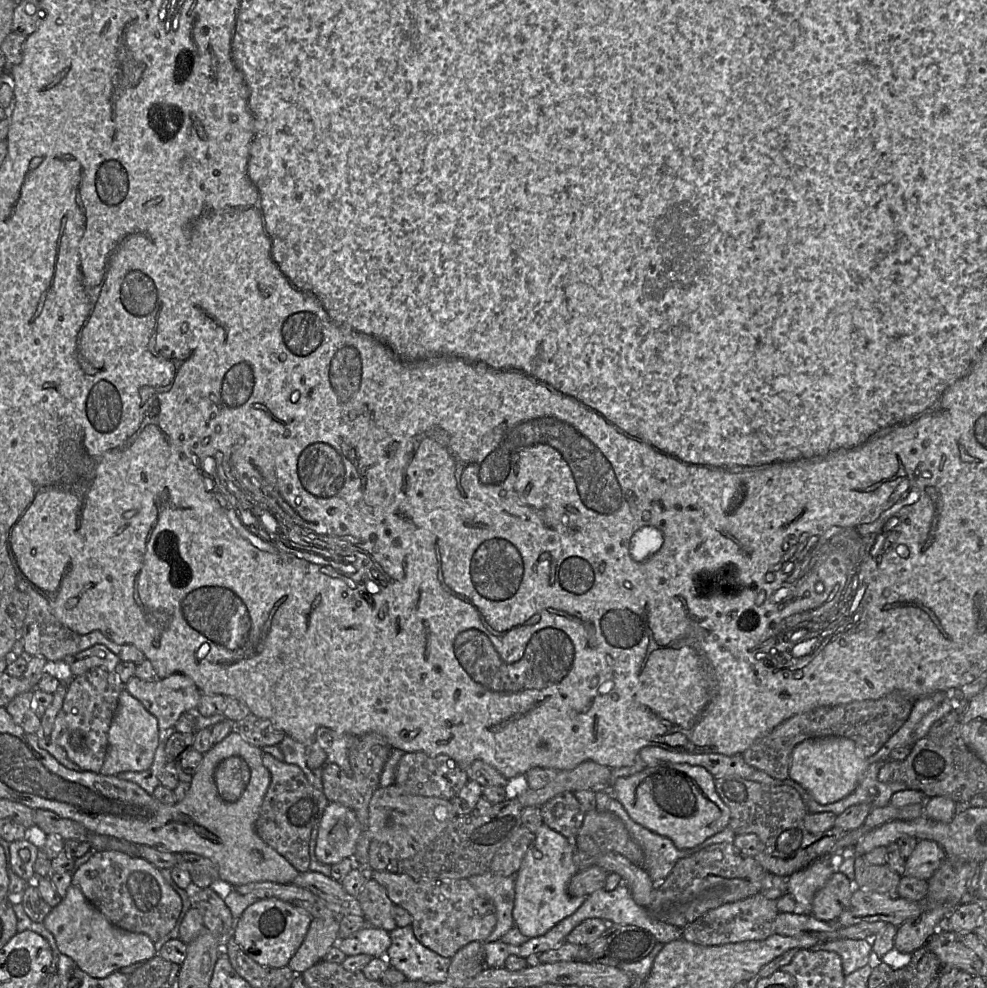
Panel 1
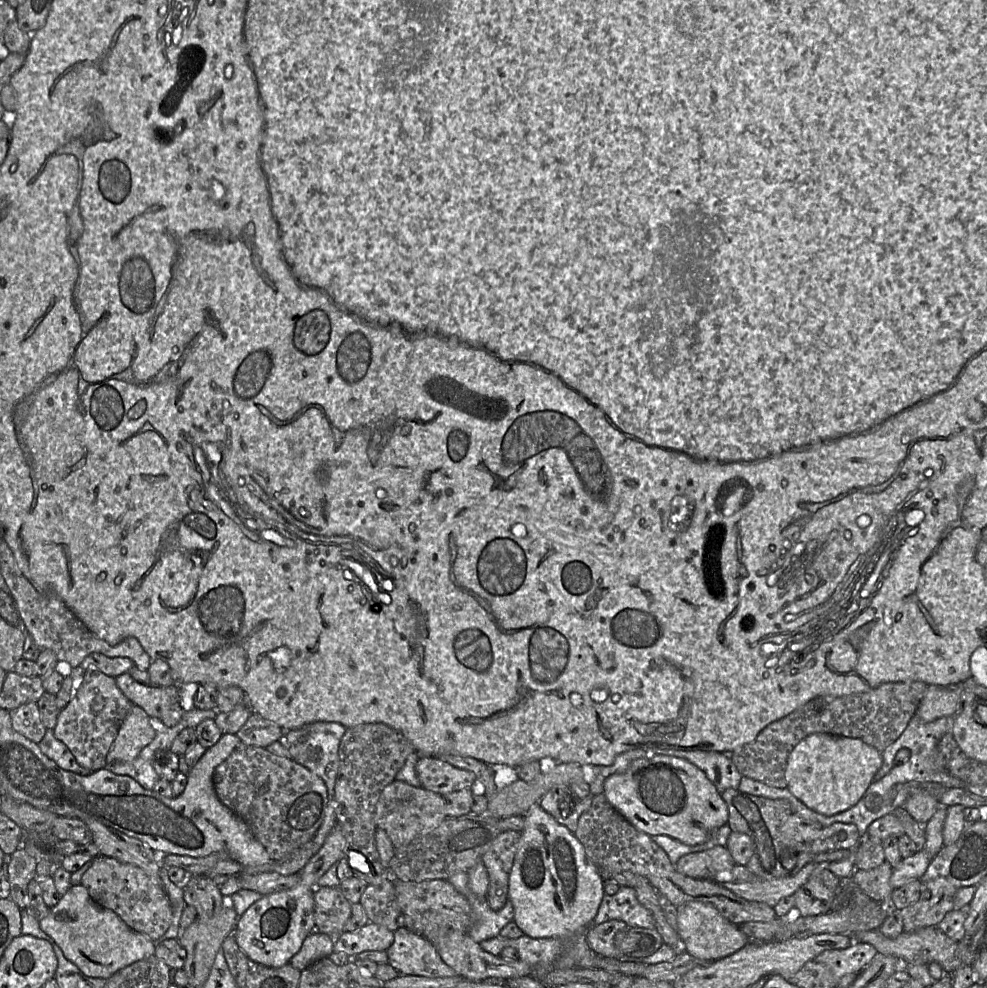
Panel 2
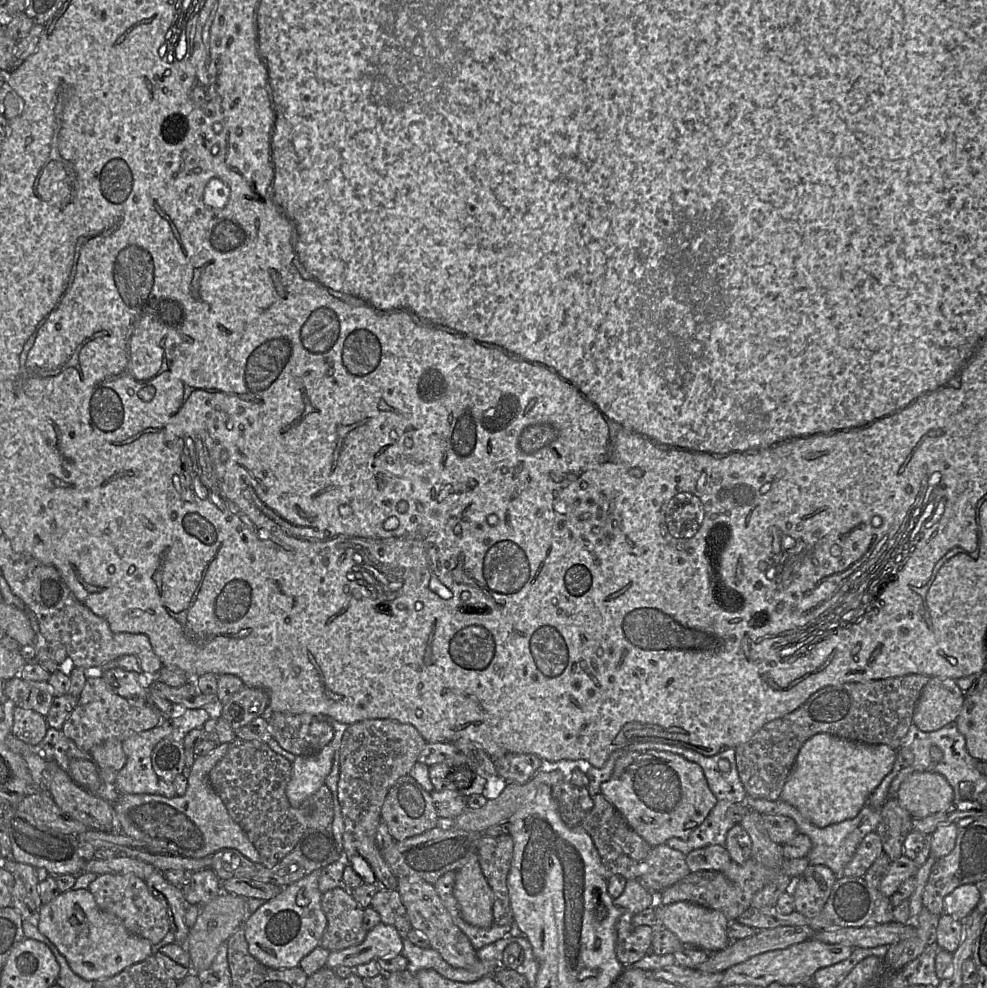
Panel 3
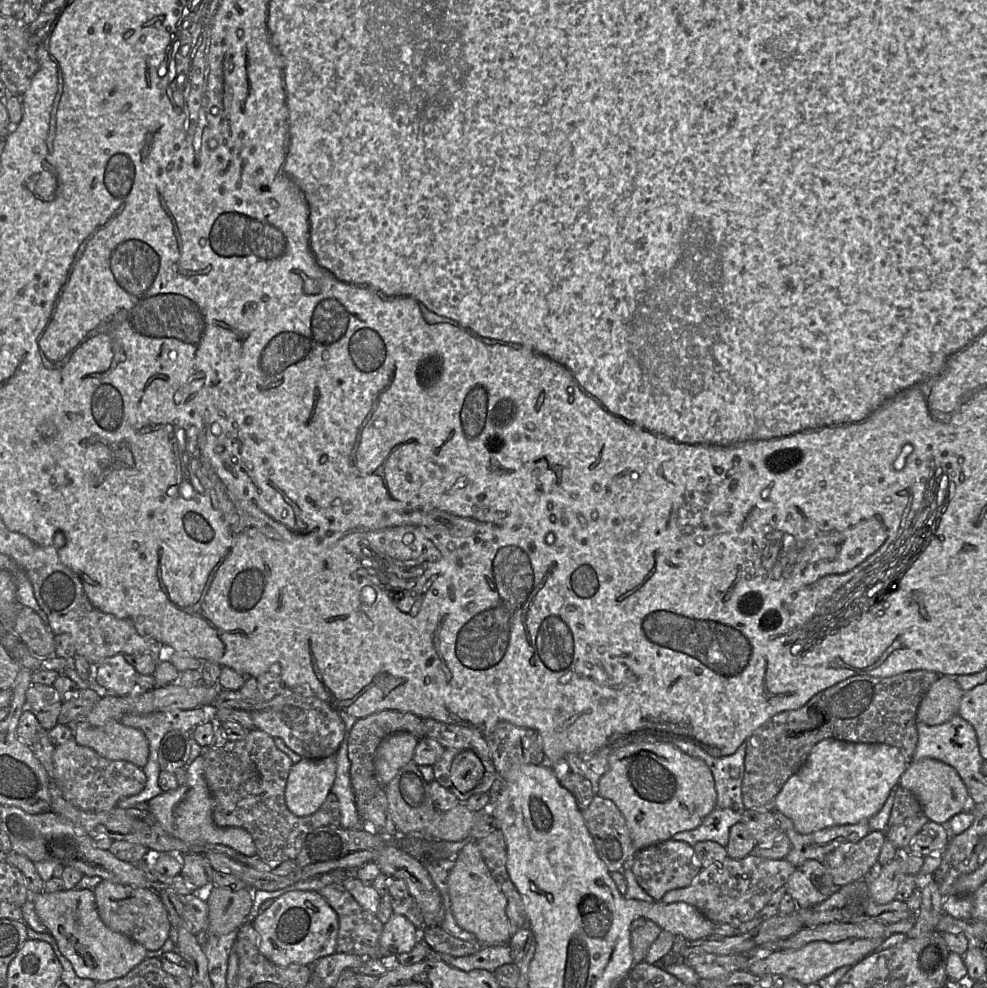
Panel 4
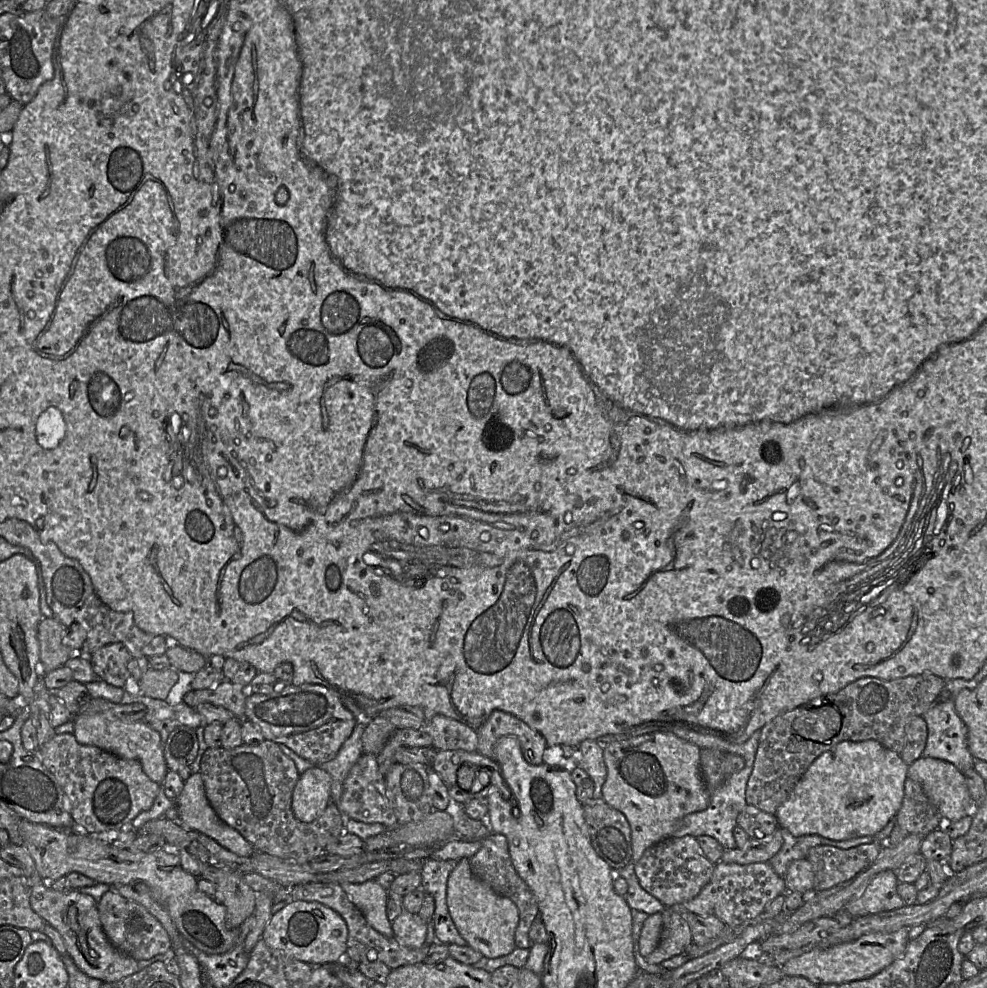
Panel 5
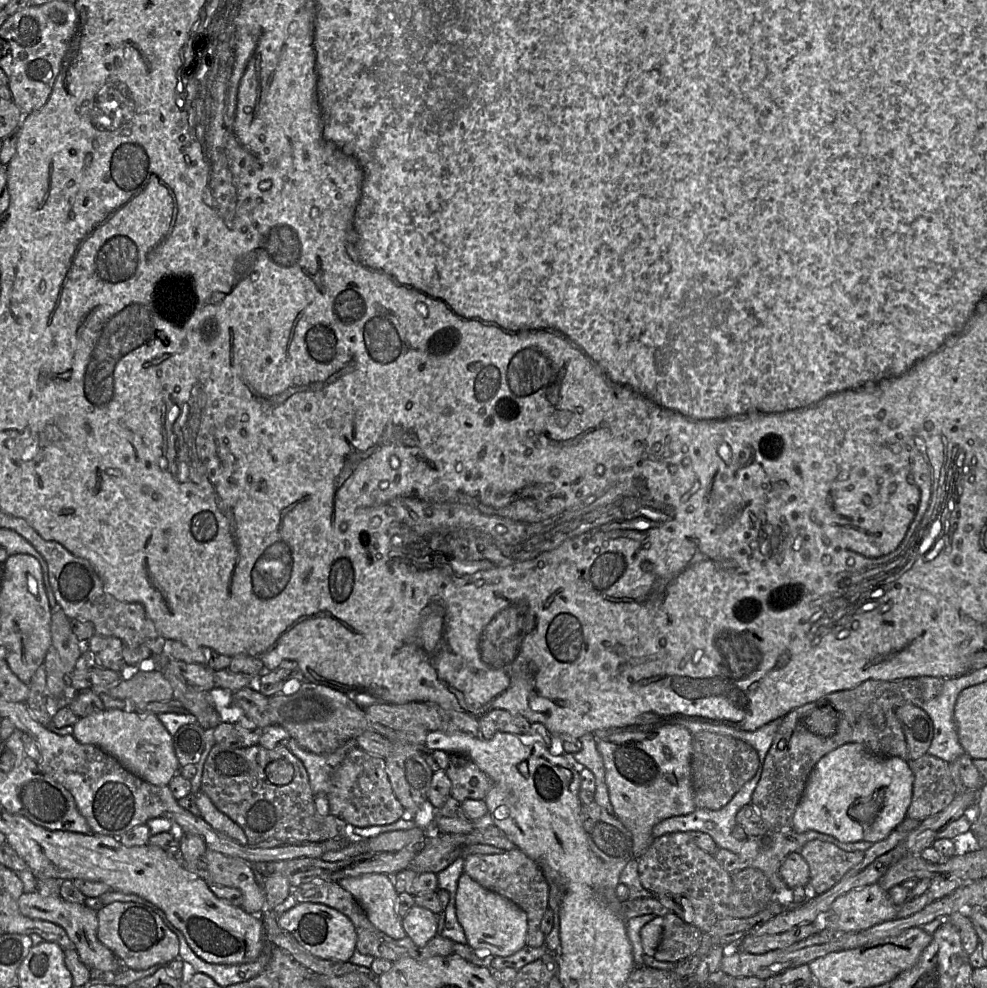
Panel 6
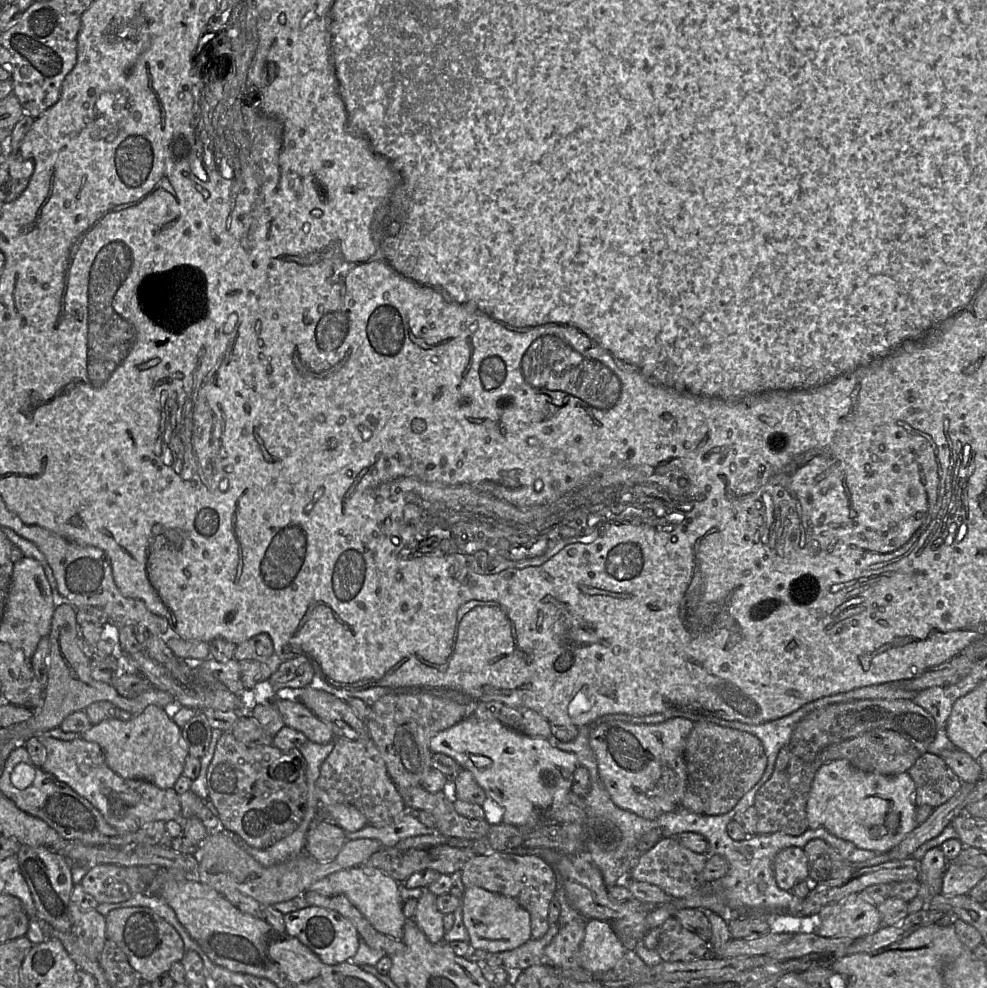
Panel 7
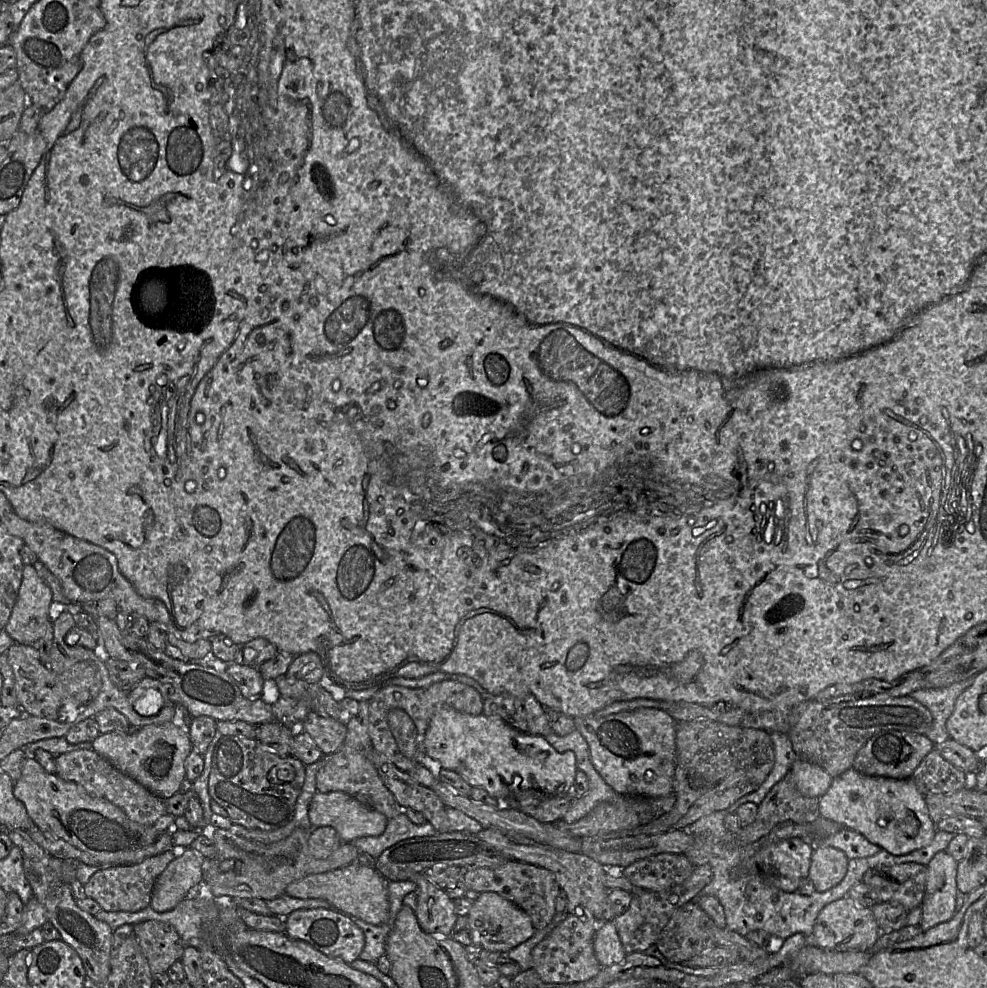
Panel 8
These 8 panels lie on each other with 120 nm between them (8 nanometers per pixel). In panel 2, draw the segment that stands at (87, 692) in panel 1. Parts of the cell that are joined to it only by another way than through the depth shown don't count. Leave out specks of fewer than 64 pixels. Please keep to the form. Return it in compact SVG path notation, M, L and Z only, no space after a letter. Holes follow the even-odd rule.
M97 669L84 670L73 698L58 715L53 733L68 747L81 766L92 772L103 769L107 766L106 756L132 705L118 688L114 677Z

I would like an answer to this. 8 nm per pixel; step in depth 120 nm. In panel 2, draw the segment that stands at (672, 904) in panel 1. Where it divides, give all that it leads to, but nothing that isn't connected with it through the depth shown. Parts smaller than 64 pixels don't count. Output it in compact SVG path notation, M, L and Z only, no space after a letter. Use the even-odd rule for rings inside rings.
M715 846L682 856L675 864L675 868L690 878L721 883L723 880L730 880L730 872L735 865L726 846Z

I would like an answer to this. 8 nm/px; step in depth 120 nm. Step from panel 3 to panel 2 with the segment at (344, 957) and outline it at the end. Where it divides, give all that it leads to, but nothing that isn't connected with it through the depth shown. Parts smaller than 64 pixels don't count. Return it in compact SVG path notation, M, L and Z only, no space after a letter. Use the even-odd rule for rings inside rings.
M369 922L354 932L343 932L334 940L334 952L344 953L352 960L365 951L387 951L394 943L394 932Z

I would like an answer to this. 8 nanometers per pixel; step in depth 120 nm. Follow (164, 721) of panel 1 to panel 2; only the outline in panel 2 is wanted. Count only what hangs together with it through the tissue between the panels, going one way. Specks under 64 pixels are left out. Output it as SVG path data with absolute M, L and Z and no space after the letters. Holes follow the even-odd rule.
M128 672L115 677L118 688L134 704L141 707L155 722L159 721L163 713L174 703L182 700L184 691L178 684L170 686L144 685L135 681Z

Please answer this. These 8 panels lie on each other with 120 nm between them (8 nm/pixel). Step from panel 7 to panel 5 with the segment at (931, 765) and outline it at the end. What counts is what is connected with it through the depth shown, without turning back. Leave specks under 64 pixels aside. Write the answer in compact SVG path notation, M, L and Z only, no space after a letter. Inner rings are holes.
M909 778L905 781L903 802L895 819L896 825L908 834L921 836L925 836L935 829L943 828L945 824L922 786Z

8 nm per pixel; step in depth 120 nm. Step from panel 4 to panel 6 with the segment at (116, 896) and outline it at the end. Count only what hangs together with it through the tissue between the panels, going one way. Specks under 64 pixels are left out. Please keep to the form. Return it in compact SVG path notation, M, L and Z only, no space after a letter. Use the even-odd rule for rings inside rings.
M112 902L97 911L98 938L108 947L121 962L123 968L133 970L146 970L154 965L166 966L171 961L179 958L180 942L163 922L158 914L146 905L137 902Z

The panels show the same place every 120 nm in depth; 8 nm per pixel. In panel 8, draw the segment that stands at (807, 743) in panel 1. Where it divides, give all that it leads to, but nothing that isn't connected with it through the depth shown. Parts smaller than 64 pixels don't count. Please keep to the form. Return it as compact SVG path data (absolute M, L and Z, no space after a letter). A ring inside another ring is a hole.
M855 768L833 778L828 791L819 798L819 813L844 828L862 834L868 841L893 855L905 855L929 845L937 831L925 796L912 778L867 776Z

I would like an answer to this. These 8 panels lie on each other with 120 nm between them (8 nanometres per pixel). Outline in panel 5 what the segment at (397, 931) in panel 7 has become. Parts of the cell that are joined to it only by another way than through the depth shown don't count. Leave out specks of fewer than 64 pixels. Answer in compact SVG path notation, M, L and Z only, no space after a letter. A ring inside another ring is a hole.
M375 880L341 883L340 886L372 928L387 938L393 938L391 922L386 912L388 890Z

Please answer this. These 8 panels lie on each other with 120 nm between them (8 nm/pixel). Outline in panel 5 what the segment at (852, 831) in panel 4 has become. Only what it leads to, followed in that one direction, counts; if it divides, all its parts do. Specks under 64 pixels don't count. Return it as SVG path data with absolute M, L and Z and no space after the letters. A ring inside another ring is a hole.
M780 829L783 844L781 849L768 861L773 870L781 877L784 877L788 865L798 859L807 857L809 850L818 845L829 845L840 849L849 849L862 844L869 844L874 841L872 836L862 836L849 840L832 840L819 835L804 835L795 837L787 829Z

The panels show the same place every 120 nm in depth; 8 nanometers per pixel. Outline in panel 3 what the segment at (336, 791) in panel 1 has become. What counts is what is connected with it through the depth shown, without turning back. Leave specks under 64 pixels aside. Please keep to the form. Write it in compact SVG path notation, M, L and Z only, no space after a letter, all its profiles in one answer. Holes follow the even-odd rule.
M392 719L355 722L348 726L342 738L338 800L344 821L343 851L348 861L353 856L363 857L374 872L379 889L398 888L398 880L376 842L381 807L390 788L400 777L410 773L426 743L414 726Z

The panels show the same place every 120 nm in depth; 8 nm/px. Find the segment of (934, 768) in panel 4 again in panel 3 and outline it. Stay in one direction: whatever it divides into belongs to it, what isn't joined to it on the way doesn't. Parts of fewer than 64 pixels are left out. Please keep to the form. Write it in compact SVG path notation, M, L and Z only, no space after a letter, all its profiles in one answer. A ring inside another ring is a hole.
M913 772L895 796L913 818L945 812L954 805L953 788L943 775L932 772Z

